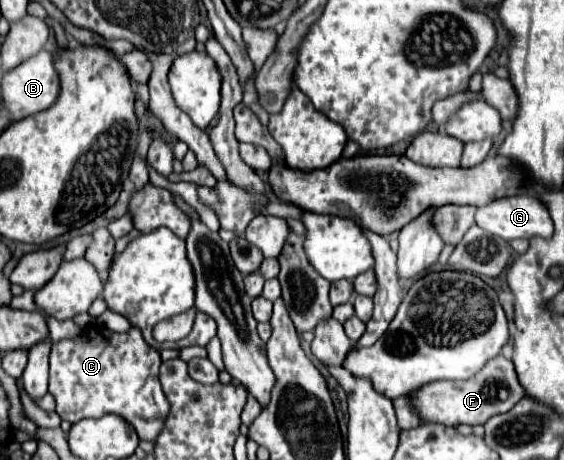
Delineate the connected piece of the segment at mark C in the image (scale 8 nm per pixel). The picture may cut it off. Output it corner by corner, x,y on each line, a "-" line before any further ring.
89,325
83,329
83,333
75,339
63,339
53,345
49,355
49,391
55,397
57,413
63,421
77,423
85,417
101,417
105,413
117,413
125,421
129,421
139,439
143,441
155,441
159,433
165,429
165,421
169,415
169,401
163,395
161,383
159,383
159,367
161,357
159,351
149,347
135,327
131,327
127,333
113,333
101,325

